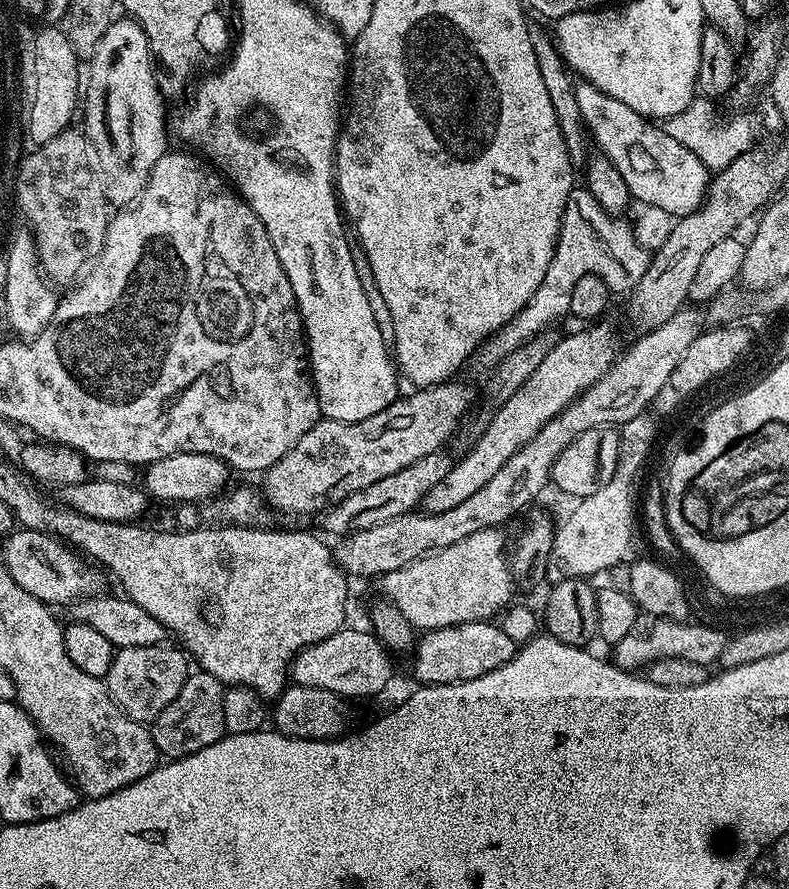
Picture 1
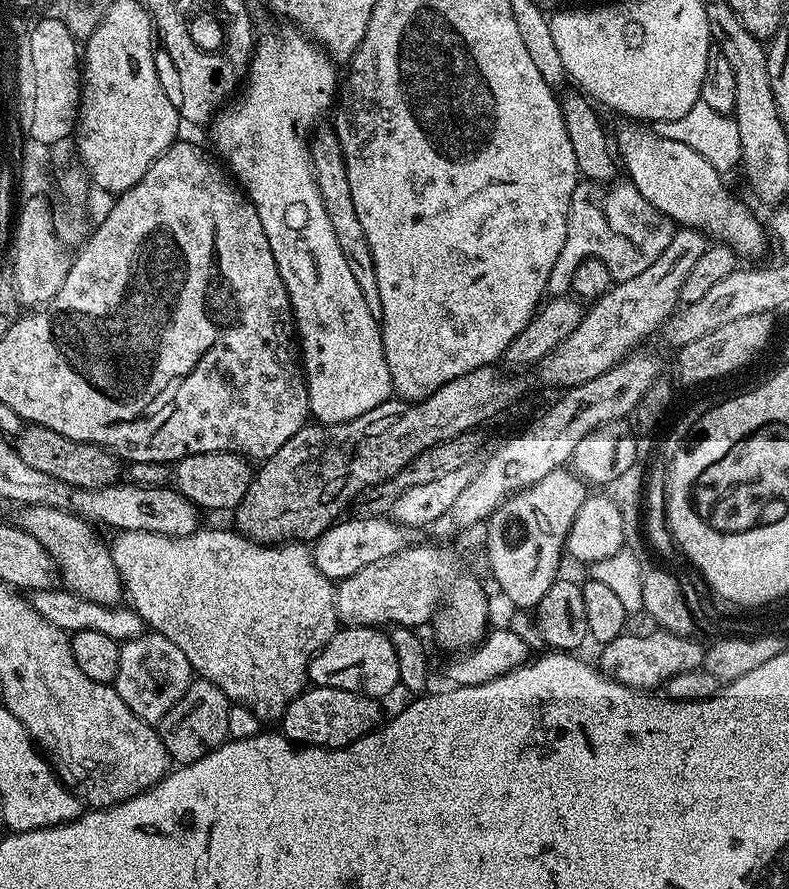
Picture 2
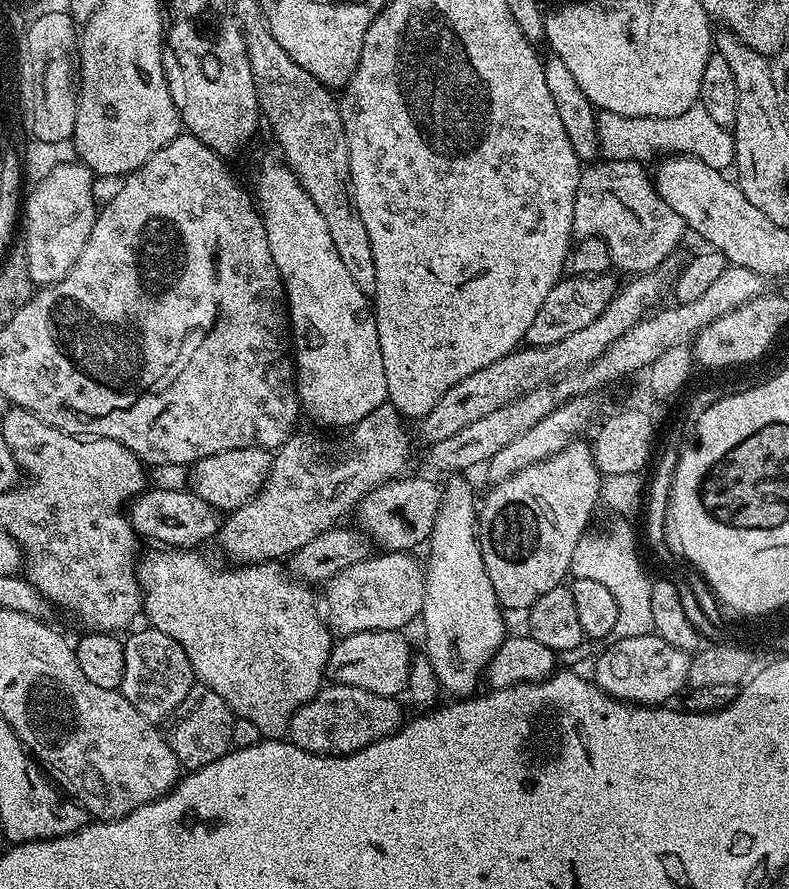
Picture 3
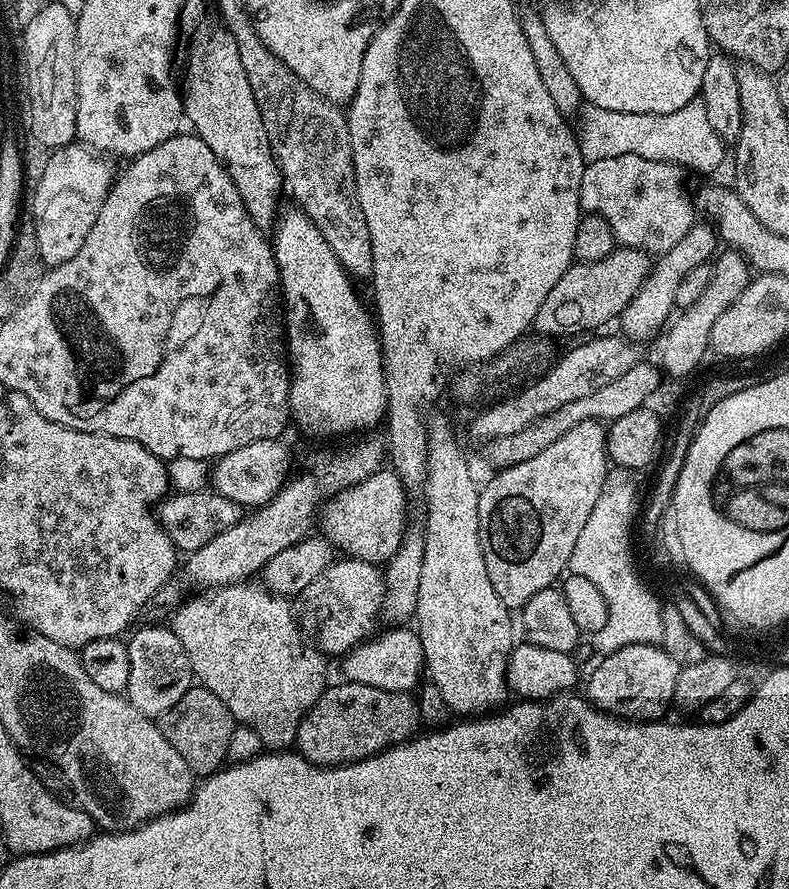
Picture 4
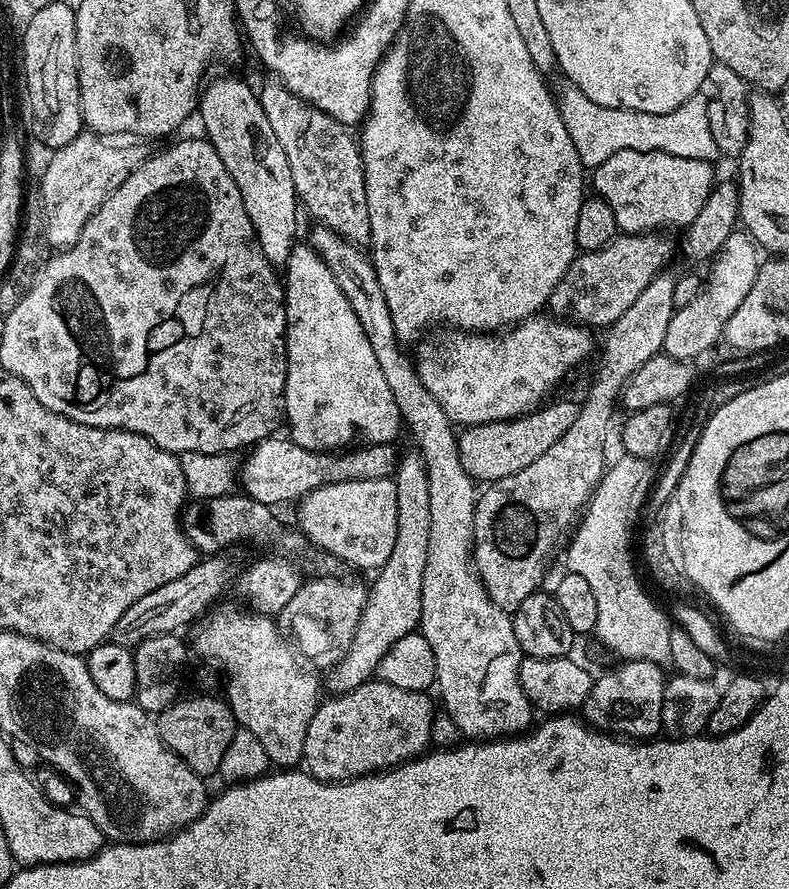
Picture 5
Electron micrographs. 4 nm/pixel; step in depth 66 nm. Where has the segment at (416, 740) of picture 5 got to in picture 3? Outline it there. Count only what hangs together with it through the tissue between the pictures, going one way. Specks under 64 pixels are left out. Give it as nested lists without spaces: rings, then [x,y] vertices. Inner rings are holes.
[[[332,682],[321,687],[319,694],[294,714],[288,727],[287,739],[302,750],[319,756],[345,756],[399,732],[405,719],[400,702],[391,696],[370,694],[370,690],[358,690],[358,686]]]

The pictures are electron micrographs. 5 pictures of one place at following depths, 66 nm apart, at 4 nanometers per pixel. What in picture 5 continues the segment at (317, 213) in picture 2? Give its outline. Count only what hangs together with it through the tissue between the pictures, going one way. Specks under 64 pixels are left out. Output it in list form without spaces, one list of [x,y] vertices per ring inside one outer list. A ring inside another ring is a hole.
[[[298,242],[292,248],[286,271],[288,280],[286,276],[283,285],[284,309],[288,319],[288,373],[284,391],[287,435],[298,446],[315,452],[344,450],[355,445],[357,441],[370,444],[395,441],[400,428],[402,432],[402,421],[398,406],[394,402],[394,394],[390,386],[386,386],[386,374],[382,374],[378,358],[374,358],[370,338],[366,338],[366,330],[362,322],[358,322],[358,314],[354,314],[350,302],[346,302],[342,286],[338,286],[334,274],[330,274],[330,266],[322,262],[311,243]]]

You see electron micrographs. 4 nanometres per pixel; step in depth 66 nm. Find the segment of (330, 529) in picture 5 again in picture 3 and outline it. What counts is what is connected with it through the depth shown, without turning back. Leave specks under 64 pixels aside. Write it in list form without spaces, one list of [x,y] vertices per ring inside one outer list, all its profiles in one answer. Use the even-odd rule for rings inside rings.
[[[408,476],[388,480],[373,492],[368,492],[355,509],[360,519],[359,531],[368,537],[377,549],[385,552],[408,552],[427,541],[434,526],[434,518],[440,505],[441,485],[420,476]]]

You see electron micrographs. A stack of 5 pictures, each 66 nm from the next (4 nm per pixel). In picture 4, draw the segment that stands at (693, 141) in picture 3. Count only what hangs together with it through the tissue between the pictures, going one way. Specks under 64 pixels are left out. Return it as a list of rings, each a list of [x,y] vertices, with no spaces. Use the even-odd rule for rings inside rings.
[[[698,98],[670,114],[630,114],[622,110],[602,110],[588,104],[581,107],[579,120],[580,153],[589,164],[602,158],[618,158],[618,154],[638,154],[658,162],[678,164],[685,170],[712,172],[724,160],[726,142],[710,127],[706,106]]]

